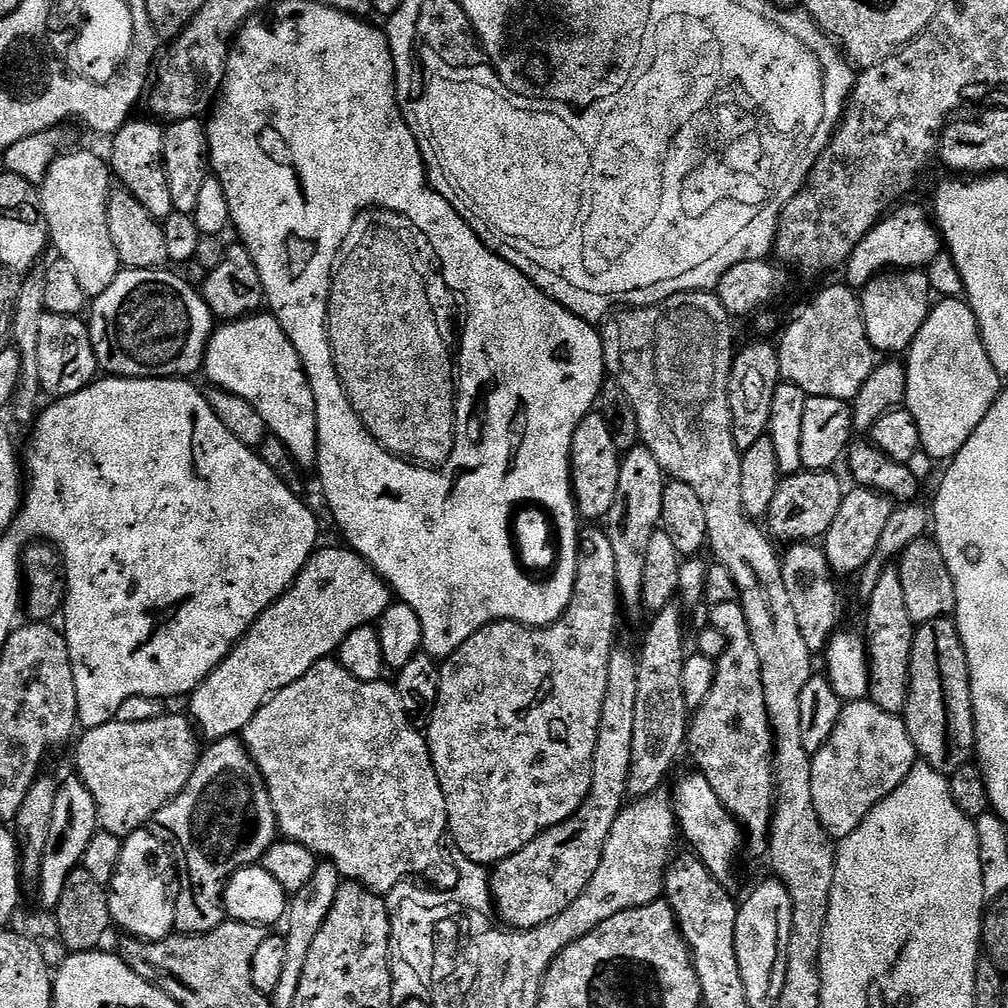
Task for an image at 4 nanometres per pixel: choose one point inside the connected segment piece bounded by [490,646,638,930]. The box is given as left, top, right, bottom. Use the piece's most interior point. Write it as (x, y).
(530, 888)

